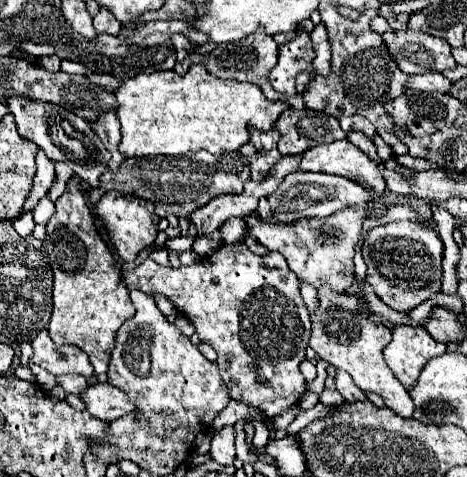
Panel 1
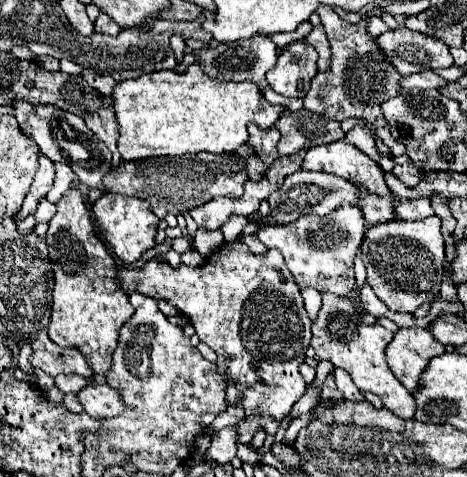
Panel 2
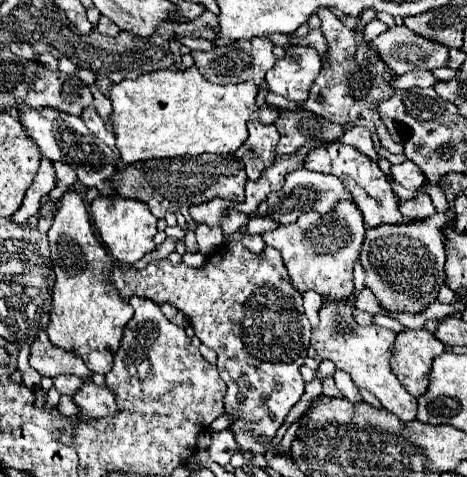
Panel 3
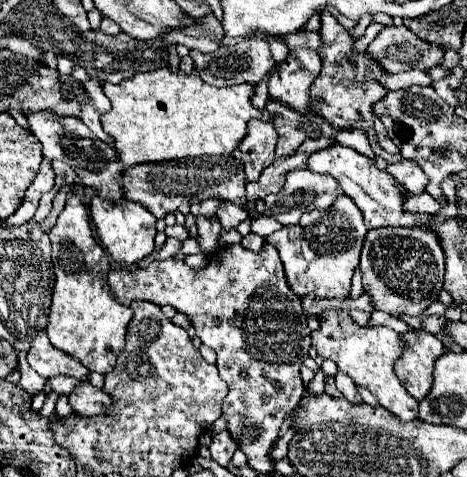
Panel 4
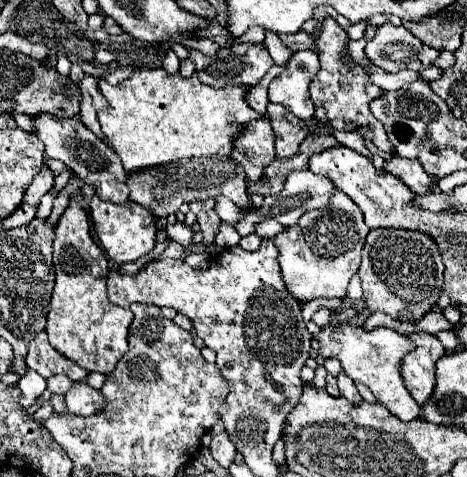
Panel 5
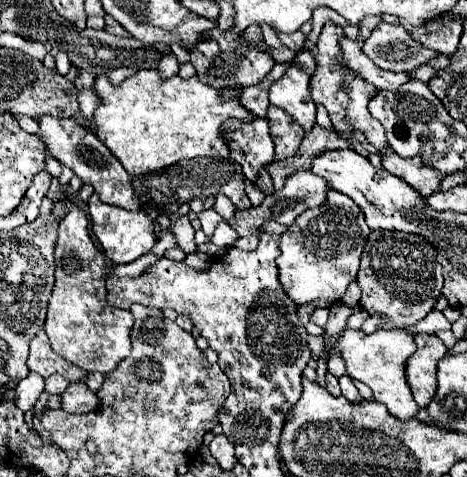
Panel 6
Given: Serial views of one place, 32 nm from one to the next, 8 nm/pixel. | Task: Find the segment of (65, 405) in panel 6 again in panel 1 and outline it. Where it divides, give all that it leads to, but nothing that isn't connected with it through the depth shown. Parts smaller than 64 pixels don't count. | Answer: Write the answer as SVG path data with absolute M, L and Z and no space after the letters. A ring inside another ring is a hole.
M90 384L84 394L80 394L86 410L100 420L116 420L136 408L128 402L126 394L110 384Z

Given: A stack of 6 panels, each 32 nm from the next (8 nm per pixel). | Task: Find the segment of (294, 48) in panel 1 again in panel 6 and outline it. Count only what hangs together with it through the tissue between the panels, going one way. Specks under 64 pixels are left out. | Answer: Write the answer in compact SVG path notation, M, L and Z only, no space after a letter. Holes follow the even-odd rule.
M300 52L288 72L270 88L270 102L290 114L304 128L306 136L316 124L316 104L308 90L314 68L314 54Z

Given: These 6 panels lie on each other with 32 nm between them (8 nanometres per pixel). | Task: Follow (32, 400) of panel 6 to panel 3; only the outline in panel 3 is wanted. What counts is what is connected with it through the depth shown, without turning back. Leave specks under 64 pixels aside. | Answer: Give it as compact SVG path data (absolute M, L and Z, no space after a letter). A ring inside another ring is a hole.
M28 348L20 350L20 354L18 354L18 370L22 374L22 384L26 388L30 388L30 390L38 390L40 382L42 382L42 376L36 370L32 370L32 366L28 364L28 354L30 354Z

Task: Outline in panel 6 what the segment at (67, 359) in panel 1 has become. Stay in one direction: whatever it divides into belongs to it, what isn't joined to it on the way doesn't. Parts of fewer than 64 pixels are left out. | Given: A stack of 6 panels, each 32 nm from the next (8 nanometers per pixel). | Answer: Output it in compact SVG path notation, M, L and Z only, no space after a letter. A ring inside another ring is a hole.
M42 330L32 342L30 342L30 356L28 356L28 368L30 372L40 374L42 378L48 378L52 374L64 376L68 382L78 382L86 378L86 372L78 366L66 362L60 358L48 344L48 336Z

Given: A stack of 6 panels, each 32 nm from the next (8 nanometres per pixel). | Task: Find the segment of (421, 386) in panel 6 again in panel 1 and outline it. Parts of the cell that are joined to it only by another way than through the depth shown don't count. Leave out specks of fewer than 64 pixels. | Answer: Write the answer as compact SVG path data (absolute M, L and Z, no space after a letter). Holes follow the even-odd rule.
M396 326L392 342L384 348L384 358L394 376L410 390L426 362L446 352L446 346L436 342L424 328Z

